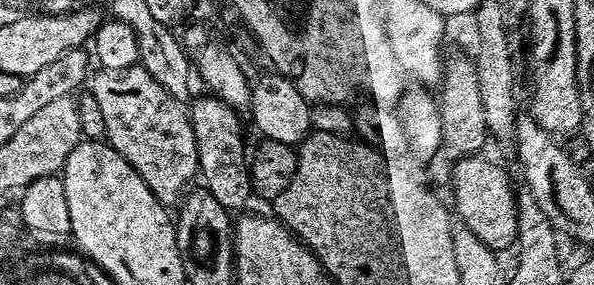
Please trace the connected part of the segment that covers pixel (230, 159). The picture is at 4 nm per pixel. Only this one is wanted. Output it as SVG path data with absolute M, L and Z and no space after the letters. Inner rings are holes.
M204 94L193 104L188 113L192 129L195 131L198 171L202 185L212 197L230 212L240 211L251 198L247 168L247 150L243 148L240 115L216 96Z

